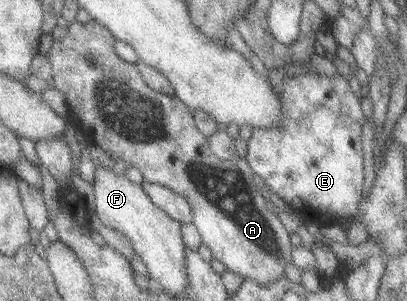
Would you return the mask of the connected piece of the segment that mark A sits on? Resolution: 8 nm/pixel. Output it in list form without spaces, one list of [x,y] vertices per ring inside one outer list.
[[[74,19],[71,24],[67,23],[64,29],[56,33],[55,38],[51,43],[51,47],[46,51],[45,56],[51,68],[51,79],[49,80],[49,84],[51,87],[57,89],[57,91],[63,96],[68,109],[68,116],[73,119],[76,129],[82,133],[82,137],[87,142],[98,145],[111,161],[123,161],[126,168],[135,168],[135,170],[137,170],[141,175],[142,180],[145,182],[155,183],[155,185],[165,187],[166,189],[177,193],[177,195],[181,195],[185,203],[187,203],[189,211],[191,211],[190,224],[197,230],[197,233],[201,238],[201,245],[204,245],[211,252],[212,259],[217,259],[217,261],[223,265],[225,270],[244,279],[251,279],[259,285],[267,285],[272,281],[277,281],[284,277],[284,267],[286,264],[293,264],[291,261],[292,246],[289,242],[289,235],[276,215],[272,214],[266,208],[260,193],[252,182],[253,175],[251,174],[245,159],[238,158],[236,165],[233,167],[227,167],[226,163],[215,158],[208,149],[207,137],[201,134],[195,127],[192,112],[190,112],[189,109],[187,109],[175,96],[168,96],[167,94],[155,92],[146,86],[145,82],[141,80],[140,72],[136,68],[136,64],[123,61],[114,52],[114,42],[114,37],[111,37],[111,34],[98,23],[91,20],[81,23]]]

